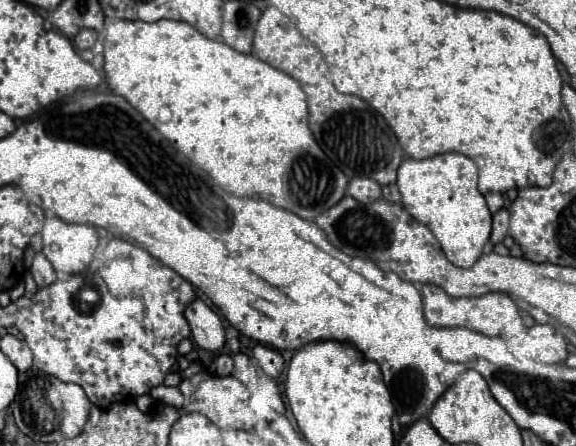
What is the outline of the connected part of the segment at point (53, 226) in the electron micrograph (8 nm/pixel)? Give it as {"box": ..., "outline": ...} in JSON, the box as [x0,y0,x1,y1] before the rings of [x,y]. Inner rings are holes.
{"box":[43,216,99,274],"outline":[[[47,216],[43,226],[43,254],[57,272],[81,274],[89,268],[99,234],[89,224],[69,224],[57,216]]]}

